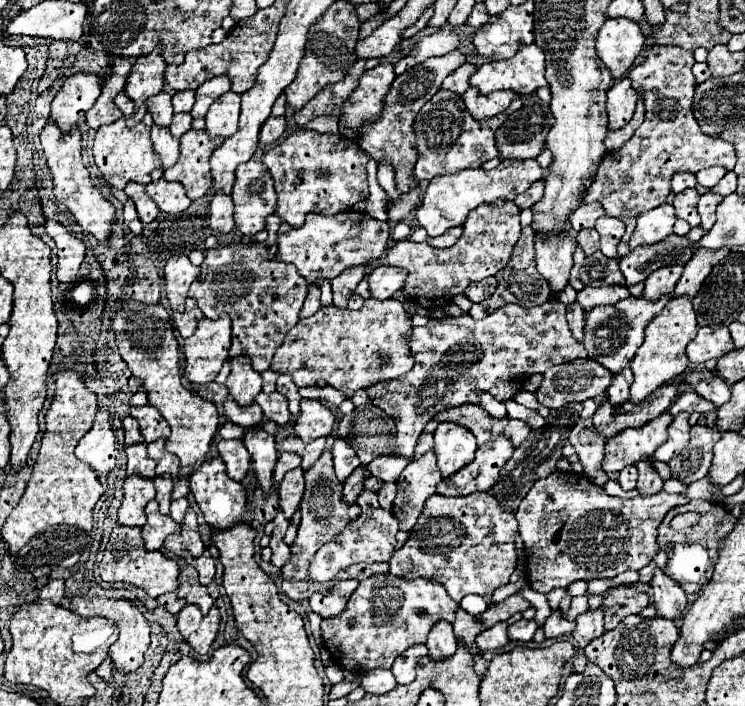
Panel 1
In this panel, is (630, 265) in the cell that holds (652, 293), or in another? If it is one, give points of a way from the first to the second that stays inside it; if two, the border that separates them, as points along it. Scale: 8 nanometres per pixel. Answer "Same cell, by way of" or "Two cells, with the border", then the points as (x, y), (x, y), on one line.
Two cells, with the border (644, 282), (647, 279), (647, 276), (651, 274), (651, 272), (657, 271), (659, 268), (674, 263), (684, 265)

